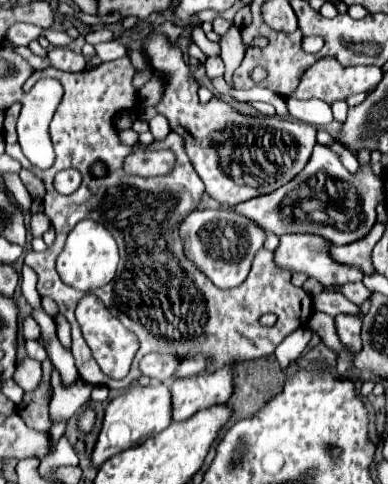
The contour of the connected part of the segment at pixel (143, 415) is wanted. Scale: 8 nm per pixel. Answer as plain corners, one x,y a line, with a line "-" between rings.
135,385
127,389
125,393
113,397
105,407
103,425
91,453
91,465
101,467
113,455
143,443
151,435
157,435
169,423
171,423
171,403
169,403
169,389
165,385
149,385
149,387

